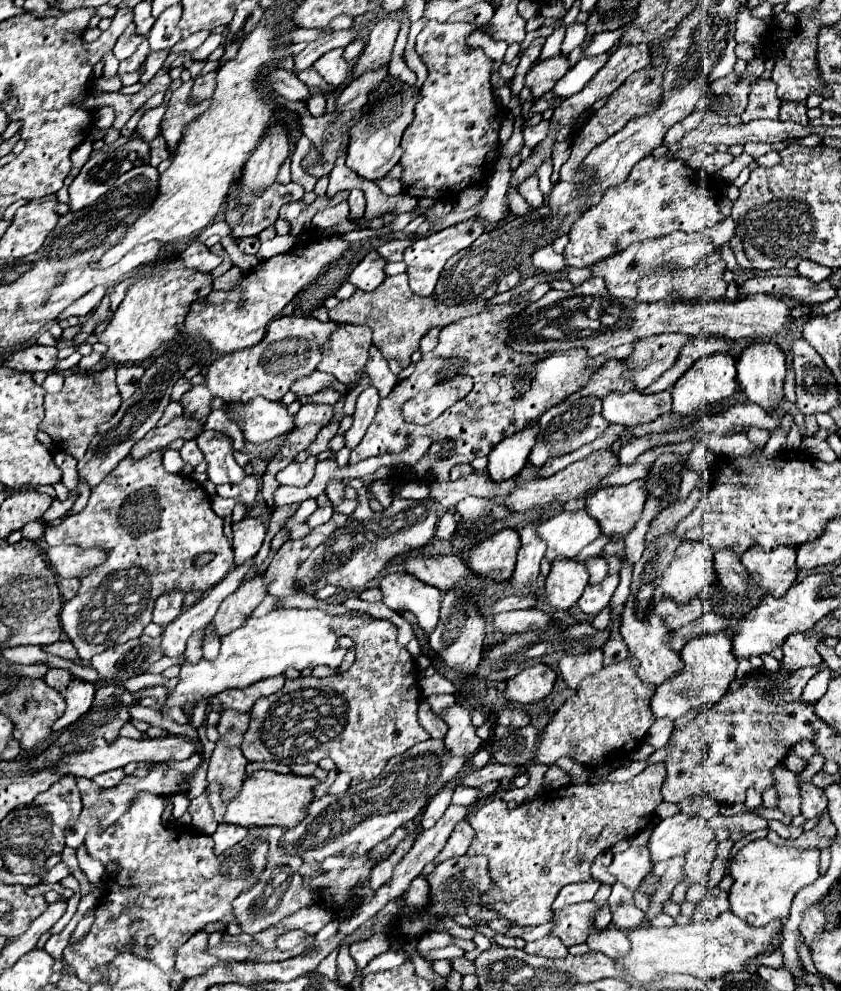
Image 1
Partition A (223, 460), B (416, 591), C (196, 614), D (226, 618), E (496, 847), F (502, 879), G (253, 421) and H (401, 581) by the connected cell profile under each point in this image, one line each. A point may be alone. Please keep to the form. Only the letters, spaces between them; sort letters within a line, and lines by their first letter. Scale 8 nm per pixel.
A
B H
C
D
E F
G

